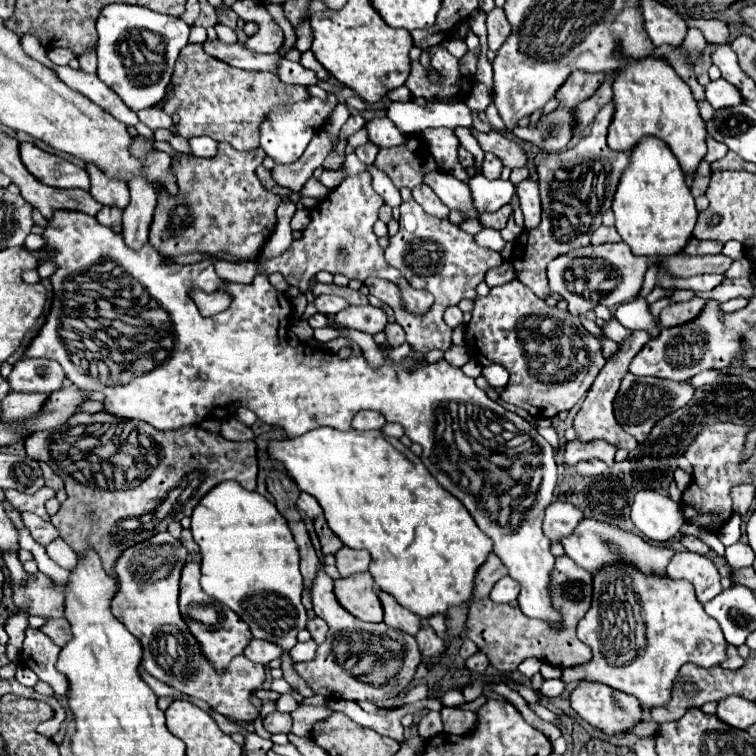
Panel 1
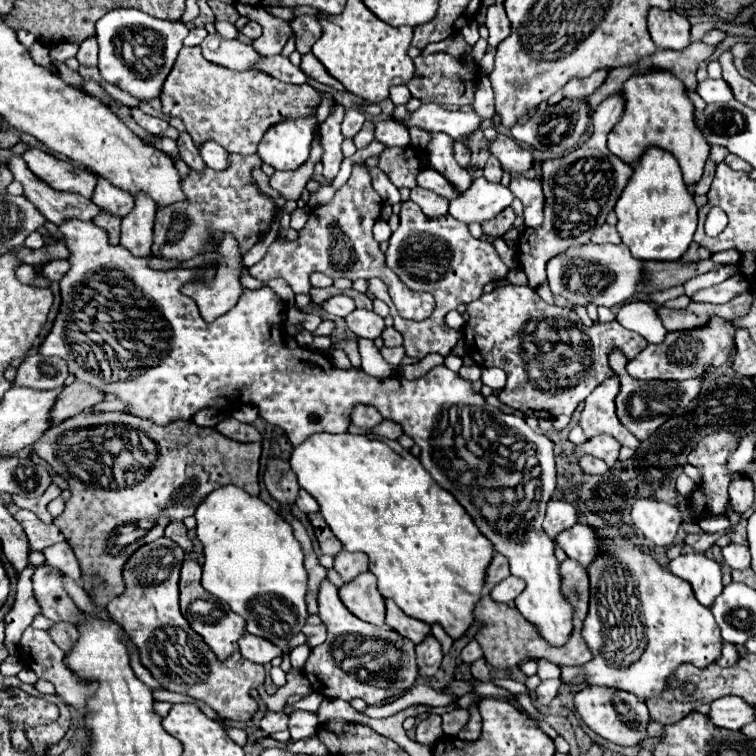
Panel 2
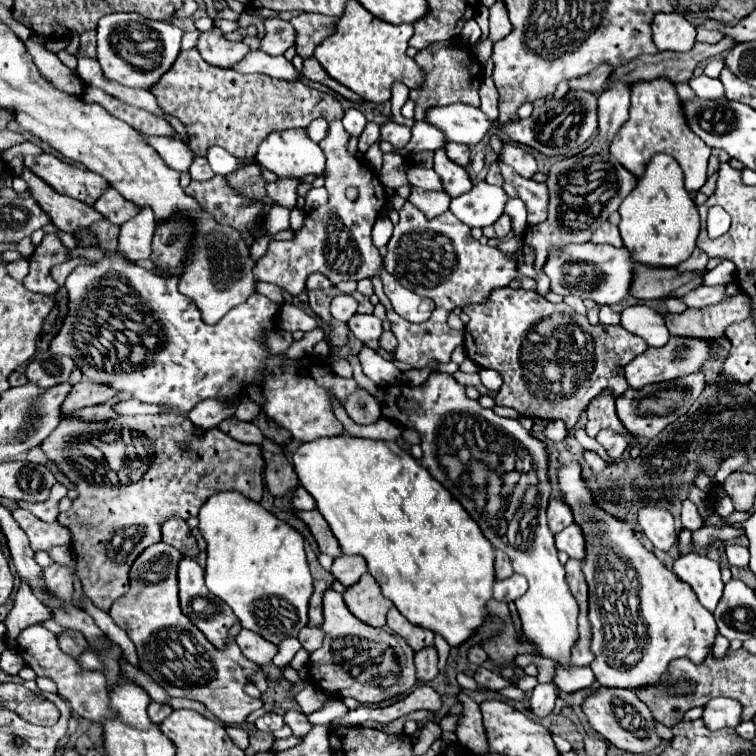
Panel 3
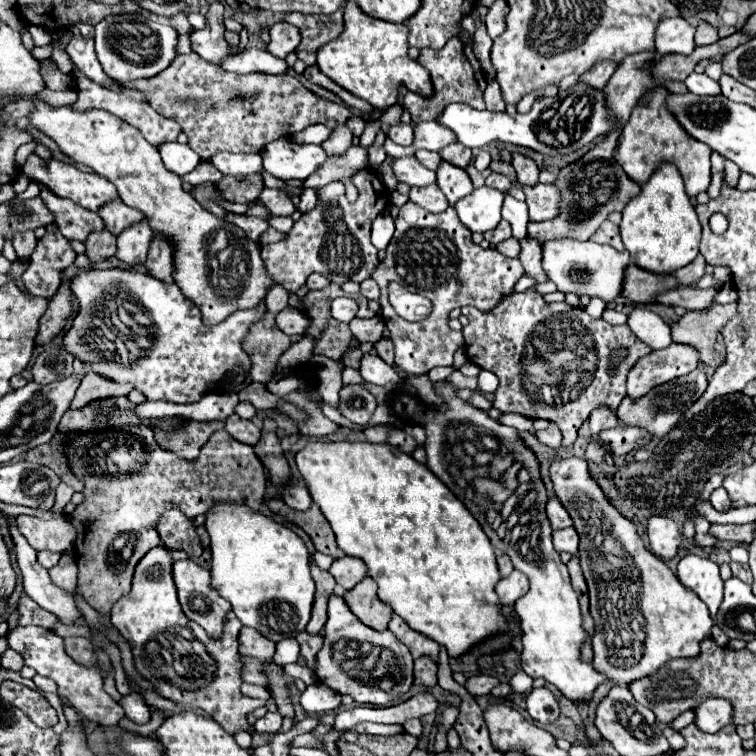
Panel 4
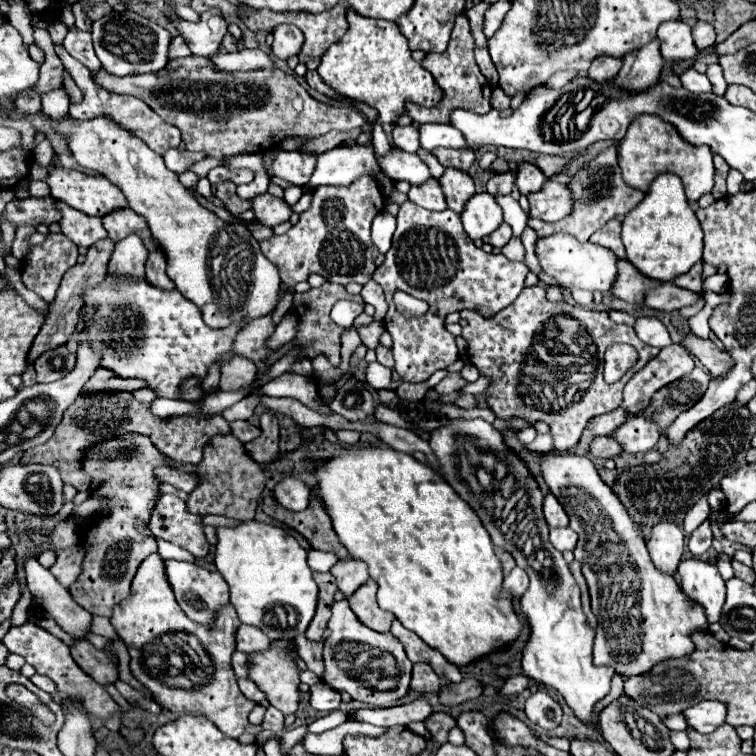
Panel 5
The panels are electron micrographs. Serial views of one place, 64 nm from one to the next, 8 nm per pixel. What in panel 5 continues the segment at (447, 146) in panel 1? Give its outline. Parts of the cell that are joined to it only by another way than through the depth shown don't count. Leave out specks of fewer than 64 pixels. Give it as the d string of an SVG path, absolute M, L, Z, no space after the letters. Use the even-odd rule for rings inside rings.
M448 168L446 174L440 178L440 184L442 184L442 190L446 194L448 208L454 210L456 214L460 214L464 210L464 204L476 194L474 180L462 170Z

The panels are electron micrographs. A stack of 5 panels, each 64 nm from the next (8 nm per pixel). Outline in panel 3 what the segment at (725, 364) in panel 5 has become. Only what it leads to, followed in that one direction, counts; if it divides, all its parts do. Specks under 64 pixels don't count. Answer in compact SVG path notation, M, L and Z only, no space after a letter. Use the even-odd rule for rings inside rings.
M740 292L738 296L726 298L716 306L706 306L700 310L688 308L682 314L668 314L664 320L672 336L704 338L708 342L716 342L720 336L724 336L726 326L748 316L750 306L746 302L746 296Z

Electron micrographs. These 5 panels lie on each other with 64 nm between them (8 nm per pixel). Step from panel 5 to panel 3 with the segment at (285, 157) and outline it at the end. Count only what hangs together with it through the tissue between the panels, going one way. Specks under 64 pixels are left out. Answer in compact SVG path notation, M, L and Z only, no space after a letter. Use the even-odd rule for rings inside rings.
M284 130L270 134L264 144L260 144L260 150L256 154L258 164L270 172L274 172L280 178L304 178L310 174L322 174L326 156L318 144L314 144L308 136L304 136L304 130Z

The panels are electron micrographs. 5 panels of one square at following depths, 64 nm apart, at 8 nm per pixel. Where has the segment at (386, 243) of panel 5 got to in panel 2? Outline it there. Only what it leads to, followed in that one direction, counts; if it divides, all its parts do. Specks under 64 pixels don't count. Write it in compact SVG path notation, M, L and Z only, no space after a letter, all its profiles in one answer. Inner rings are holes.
M380 218L380 220L374 224L374 238L376 238L378 242L386 242L386 240L390 238L390 234L392 234L392 230L390 230L388 222Z

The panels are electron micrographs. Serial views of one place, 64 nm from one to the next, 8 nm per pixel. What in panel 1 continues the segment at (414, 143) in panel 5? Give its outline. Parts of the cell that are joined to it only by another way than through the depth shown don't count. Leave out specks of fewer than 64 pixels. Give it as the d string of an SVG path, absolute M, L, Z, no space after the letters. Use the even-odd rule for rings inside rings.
M374 118L366 124L366 128L370 134L370 142L374 142L380 148L404 144L404 140L406 140L406 134L402 134L396 128L396 124L392 124L392 120L388 120L388 118Z

